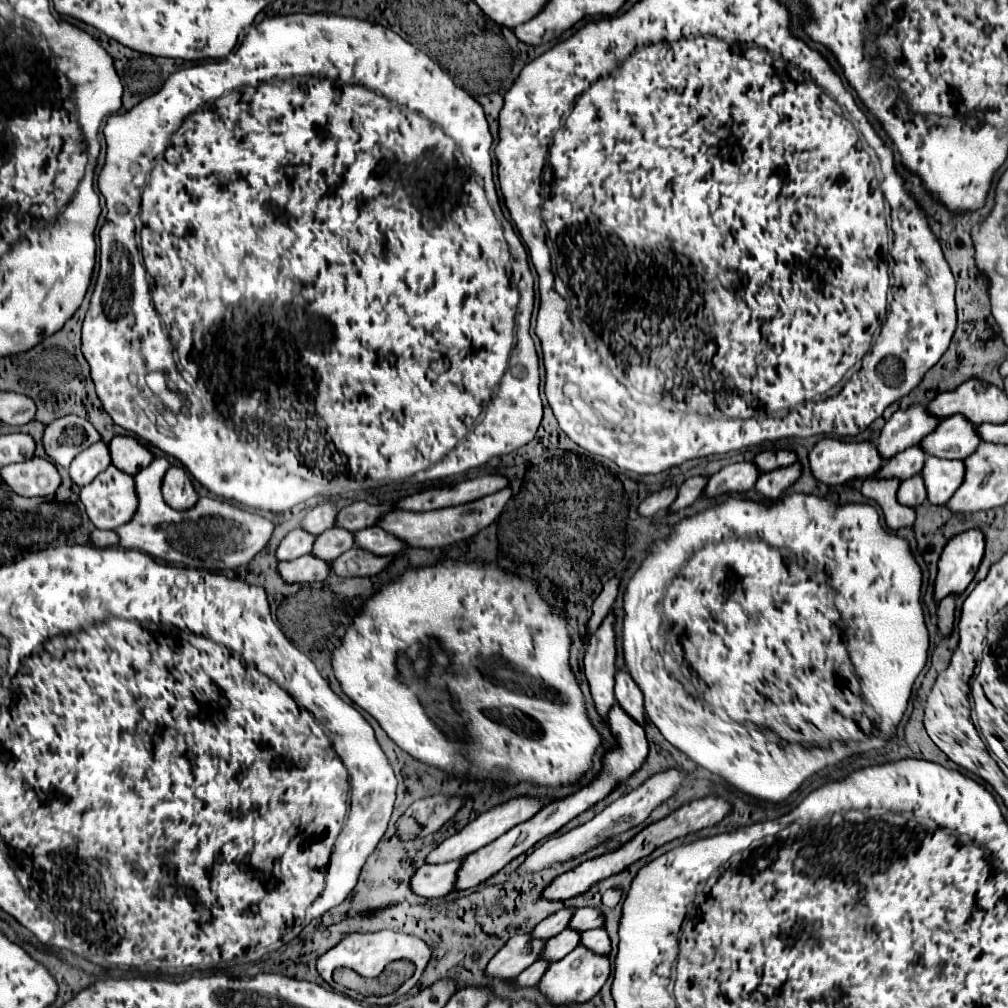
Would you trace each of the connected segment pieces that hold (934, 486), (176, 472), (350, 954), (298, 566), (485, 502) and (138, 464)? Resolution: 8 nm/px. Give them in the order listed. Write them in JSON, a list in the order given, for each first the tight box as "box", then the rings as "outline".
[{"box":[922,456,966,504],"outline":[[[928,456],[922,468],[924,484],[928,488],[928,500],[932,504],[946,504],[964,482],[964,474],[966,474],[964,460],[944,460]]]},{"box":[162,466,198,512],"outline":[[[172,466],[166,472],[164,484],[162,484],[162,494],[164,494],[166,504],[180,512],[190,510],[198,502],[198,492],[194,490],[190,476],[186,474],[184,468],[176,468],[176,466]]]},{"box":[318,930,432,1004],"outline":[[[380,930],[380,932],[368,932],[368,934],[348,934],[338,946],[334,946],[332,950],[328,950],[324,956],[320,956],[318,960],[318,972],[320,976],[330,984],[330,986],[338,986],[334,980],[332,980],[332,974],[336,968],[340,966],[346,966],[346,968],[352,968],[356,970],[358,974],[366,976],[366,978],[374,978],[378,976],[386,964],[390,964],[392,960],[398,960],[398,958],[406,958],[406,960],[412,960],[416,964],[416,972],[414,976],[404,982],[394,994],[390,996],[362,996],[362,1000],[366,1004],[392,1004],[396,998],[404,996],[406,992],[410,992],[410,988],[416,986],[416,982],[420,980],[422,972],[426,970],[428,962],[430,962],[430,956],[432,956],[432,950],[428,944],[424,944],[424,940],[420,940],[418,936],[412,936],[412,934],[402,934],[402,932],[394,932],[394,930]]]},{"box":[278,554,332,582],"outline":[[[306,554],[290,562],[280,562],[278,572],[290,582],[322,582],[332,574],[332,562],[314,554]]]},{"box":[380,488,512,548],"outline":[[[504,488],[500,492],[494,492],[492,496],[484,496],[480,500],[452,506],[452,508],[438,508],[438,510],[428,510],[428,512],[408,512],[408,510],[392,510],[384,520],[380,520],[380,526],[386,532],[394,532],[400,540],[404,540],[408,546],[418,546],[418,548],[442,548],[456,544],[460,540],[468,540],[480,530],[488,528],[504,510],[506,502],[512,498],[512,490]]]},{"box":[108,436,154,474],"outline":[[[114,436],[108,446],[112,464],[128,474],[138,474],[140,468],[146,468],[154,460],[150,448],[132,436]]]}]

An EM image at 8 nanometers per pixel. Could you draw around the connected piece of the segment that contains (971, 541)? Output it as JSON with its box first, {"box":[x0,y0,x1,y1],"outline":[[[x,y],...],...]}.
{"box":[936,528,984,600],"outline":[[[978,528],[960,532],[948,540],[938,562],[936,600],[942,600],[952,592],[960,594],[966,590],[980,566],[984,546],[984,534]]]}

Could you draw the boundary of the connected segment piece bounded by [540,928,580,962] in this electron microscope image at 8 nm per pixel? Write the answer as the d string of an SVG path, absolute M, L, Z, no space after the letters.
M564 928L564 932L560 932L558 936L548 940L548 948L544 950L544 956L540 956L540 958L556 962L556 960L564 958L566 954L570 954L578 944L580 944L580 932L574 928Z

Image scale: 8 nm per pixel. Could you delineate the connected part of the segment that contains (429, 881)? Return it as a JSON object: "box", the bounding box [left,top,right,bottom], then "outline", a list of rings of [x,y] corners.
{"box":[412,860,462,898],"outline":[[[462,860],[420,866],[412,876],[412,890],[424,898],[438,898],[450,894],[456,886],[460,864]]]}

